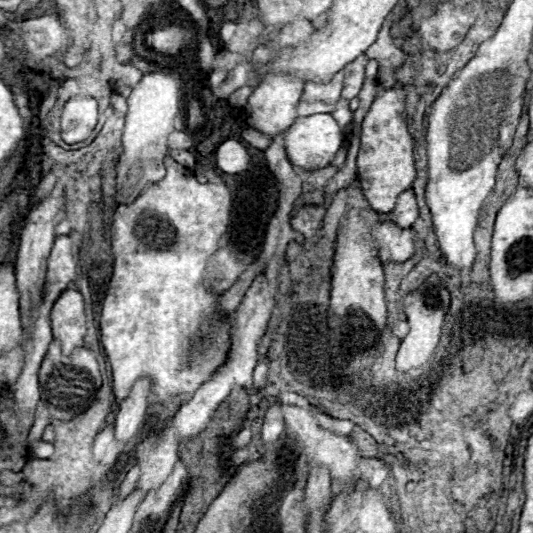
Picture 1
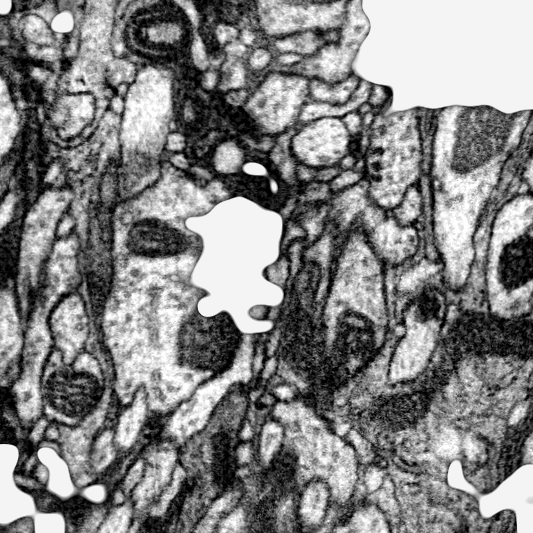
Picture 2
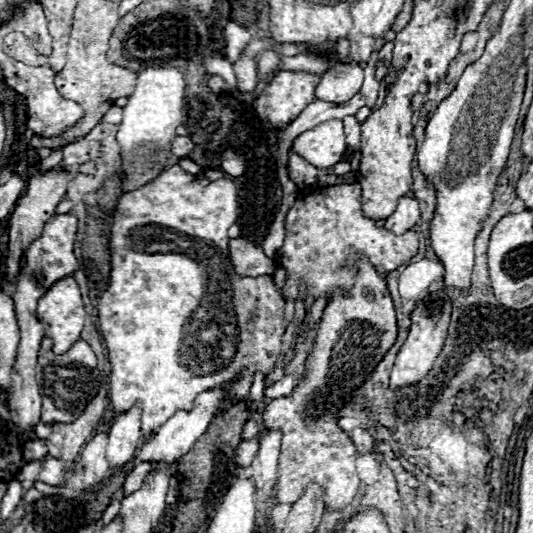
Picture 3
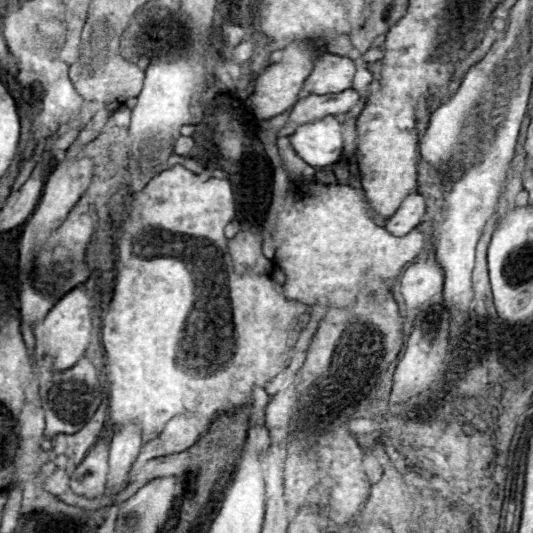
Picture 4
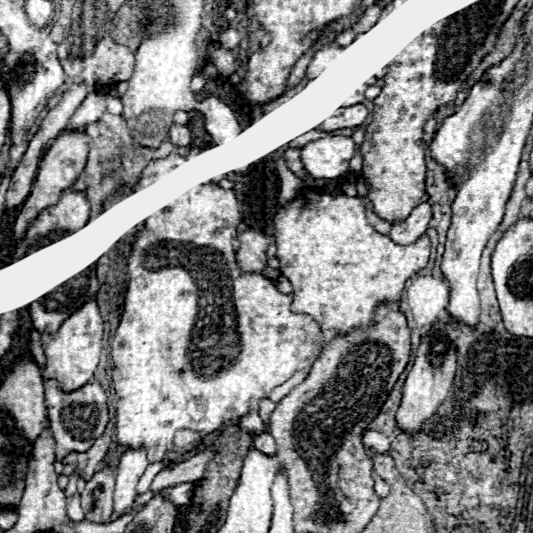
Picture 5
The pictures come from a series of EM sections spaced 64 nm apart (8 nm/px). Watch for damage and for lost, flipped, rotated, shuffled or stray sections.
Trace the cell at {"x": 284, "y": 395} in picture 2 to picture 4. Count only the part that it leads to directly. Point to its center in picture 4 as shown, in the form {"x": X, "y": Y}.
{"x": 287, "y": 377}

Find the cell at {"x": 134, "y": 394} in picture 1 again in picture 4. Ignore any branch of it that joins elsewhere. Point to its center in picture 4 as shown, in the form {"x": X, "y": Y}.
{"x": 124, "y": 448}

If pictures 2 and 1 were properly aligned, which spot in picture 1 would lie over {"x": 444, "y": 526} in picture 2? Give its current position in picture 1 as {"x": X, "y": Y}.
{"x": 448, "y": 526}

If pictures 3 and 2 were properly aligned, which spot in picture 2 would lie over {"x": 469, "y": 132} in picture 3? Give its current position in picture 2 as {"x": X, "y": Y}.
{"x": 482, "y": 125}

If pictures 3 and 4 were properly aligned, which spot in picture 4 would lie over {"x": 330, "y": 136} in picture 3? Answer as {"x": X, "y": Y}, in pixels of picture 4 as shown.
{"x": 325, "y": 133}

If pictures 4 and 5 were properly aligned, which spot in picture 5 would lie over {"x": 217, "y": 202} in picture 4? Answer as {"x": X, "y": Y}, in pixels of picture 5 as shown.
{"x": 222, "y": 211}

